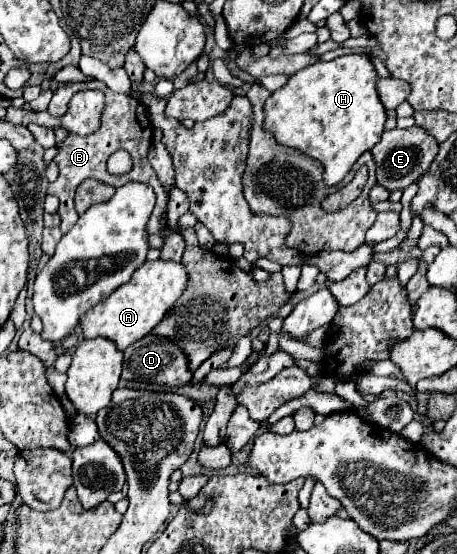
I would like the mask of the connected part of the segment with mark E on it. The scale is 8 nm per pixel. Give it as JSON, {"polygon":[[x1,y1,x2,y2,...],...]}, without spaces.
{"polygon":[[416,125,410,129,396,127,392,131,384,131,380,143,370,153,376,161,376,183,388,191,396,191,406,189,428,171,430,163,438,153,438,141,432,139,432,135,428,135,426,131,420,131,420,127]]}

